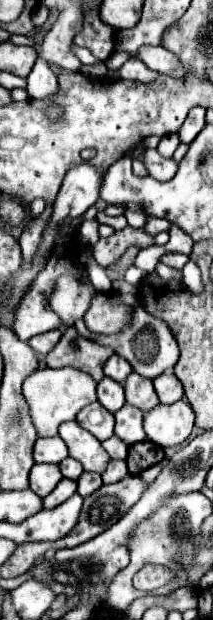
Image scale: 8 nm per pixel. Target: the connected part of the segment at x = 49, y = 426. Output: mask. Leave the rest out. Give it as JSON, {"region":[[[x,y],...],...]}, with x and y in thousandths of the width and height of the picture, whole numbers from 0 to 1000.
{"region":[[[188,592],[113,615],[113,637],[141,650],[141,669],[160,676],[160,689],[188,705],[254,705],[272,702],[272,689],[300,679],[357,676],[357,666],[451,647],[451,615],[347,592],[291,592],[291,595],[225,595]]]}

